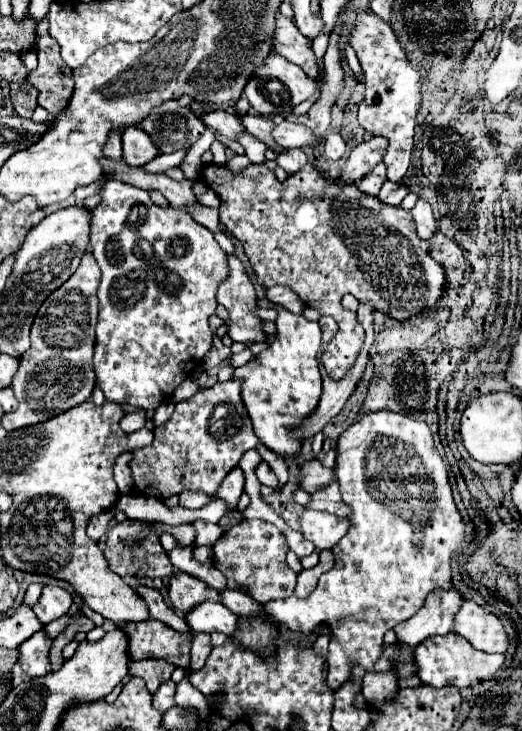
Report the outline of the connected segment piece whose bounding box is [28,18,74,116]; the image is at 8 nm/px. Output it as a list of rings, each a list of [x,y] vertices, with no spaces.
[[[46,18],[38,26],[38,68],[28,74],[28,82],[38,90],[38,104],[52,116],[58,116],[72,98],[72,70],[60,58],[60,46],[48,34]]]

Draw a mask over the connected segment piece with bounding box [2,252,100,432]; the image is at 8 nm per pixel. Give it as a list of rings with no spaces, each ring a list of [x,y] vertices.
[[[84,252],[78,272],[66,280],[44,304],[40,306],[30,338],[30,350],[20,358],[20,368],[12,380],[12,390],[18,400],[18,410],[2,416],[4,430],[16,430],[46,422],[92,396],[96,386],[92,368],[94,328],[98,316],[96,288],[100,284],[100,268],[90,252]]]

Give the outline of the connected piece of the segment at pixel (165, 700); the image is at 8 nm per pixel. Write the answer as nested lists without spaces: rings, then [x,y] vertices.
[[[172,680],[162,682],[160,688],[154,692],[152,706],[154,706],[158,712],[166,712],[168,708],[176,706],[176,702],[174,702],[174,692],[176,692],[176,684],[174,684]]]

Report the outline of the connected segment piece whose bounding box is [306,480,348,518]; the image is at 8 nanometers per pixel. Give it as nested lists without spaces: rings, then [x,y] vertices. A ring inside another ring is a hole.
[[[336,480],[330,482],[330,486],[318,490],[312,494],[312,500],[308,502],[306,508],[312,508],[312,510],[322,510],[322,512],[330,512],[334,516],[348,516],[348,506],[342,502],[342,496],[340,496],[340,488],[336,484]]]

